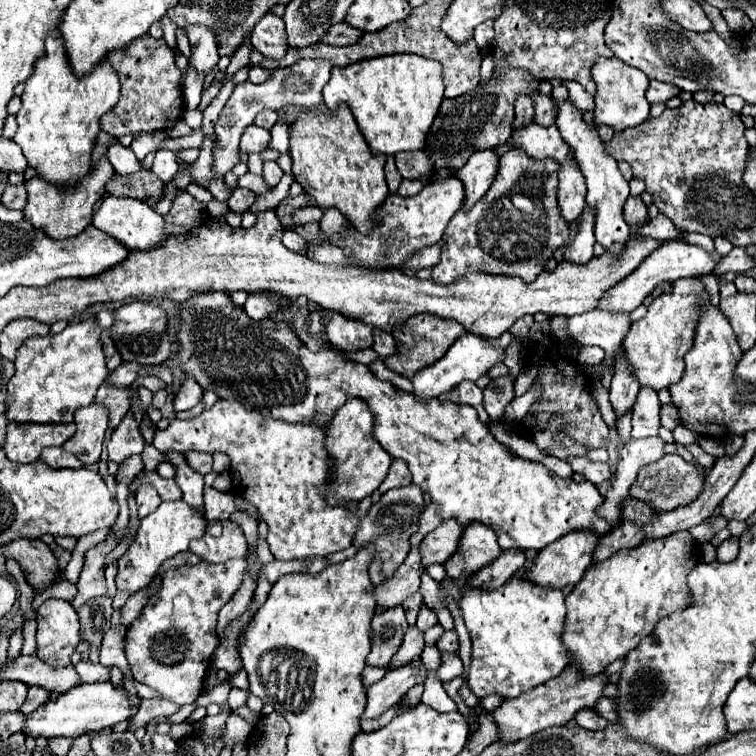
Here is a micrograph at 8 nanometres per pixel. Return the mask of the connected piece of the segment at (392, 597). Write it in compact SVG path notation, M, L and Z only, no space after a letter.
M411 549L407 559L403 561L403 565L393 573L393 577L389 577L387 581L383 581L381 585L377 585L373 589L373 597L377 601L377 607L389 609L389 607L397 607L401 605L409 595L419 591L419 573L421 573L423 565L421 565L421 555L417 549Z

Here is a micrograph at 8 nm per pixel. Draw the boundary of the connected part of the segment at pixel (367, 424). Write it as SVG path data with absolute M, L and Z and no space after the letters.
M349 399L333 417L327 427L325 449L331 461L331 481L327 483L325 499L329 505L347 505L369 497L385 479L391 457L371 435L373 415L361 399Z

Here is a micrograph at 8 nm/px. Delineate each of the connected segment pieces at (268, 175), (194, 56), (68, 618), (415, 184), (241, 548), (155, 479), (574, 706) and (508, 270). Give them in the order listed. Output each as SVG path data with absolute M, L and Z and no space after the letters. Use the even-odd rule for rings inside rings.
M275 163L275 165L265 165L265 167L263 167L263 179L265 179L267 185L275 187L275 185L279 183L281 177L283 177L283 171L279 169L277 163Z
M187 27L185 33L189 35L189 41L191 41L189 67L203 75L211 73L219 61L215 35L211 35L211 31L207 31L207 27Z
M47 599L37 609L37 655L51 667L69 665L69 657L79 643L79 615L69 601Z
M403 179L397 193L403 195L403 197L409 197L409 195L417 195L421 189L423 189L423 183L421 183L421 181L415 181L415 179Z
M211 521L205 529L205 535L197 541L191 541L189 549L205 561L211 563L225 563L229 559L245 557L247 541L243 529L233 521Z
M141 473L139 481L141 483L151 483L157 489L157 493L159 493L159 497L163 501L177 501L177 499L181 499L181 489L171 479L167 481L167 479L159 477L157 473Z
M567 665L563 669L563 673L555 679L551 679L549 683L543 683L519 697L513 699L505 699L493 713L493 721L499 729L499 743L517 743L521 739L527 739L529 735L543 731L547 727L555 727L555 725L567 725L573 715L581 709L591 709L595 705L595 701L603 695L603 687L607 683L605 673L601 675L593 675L593 677L585 677L577 671L577 667Z
M513 147L507 153L503 153L499 157L497 177L495 177L493 185L489 187L489 191L483 195L483 199L479 199L471 211L459 211L449 221L445 235L443 235L445 245L441 251L441 261L433 267L433 279L437 283L447 285L447 283L453 283L455 279L459 279L467 273L483 271L483 273L493 273L493 275L521 277L527 283L535 281L535 277L543 271L545 263L553 257L553 251L559 245L563 245L567 235L569 235L569 225L563 223L563 217L559 215L559 207L557 207L557 181L559 181L559 161L549 159L549 157L547 159L533 159L521 147ZM515 193L527 195L533 201L533 205L541 211L539 219L533 219L533 221L519 219L519 211L515 211L513 203L509 201L511 195L515 195Z

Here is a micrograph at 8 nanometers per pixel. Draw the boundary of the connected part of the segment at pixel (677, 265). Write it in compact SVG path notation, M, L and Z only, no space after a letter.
M679 239L665 241L649 257L645 257L641 261L641 265L631 275L627 275L623 281L619 281L615 287L611 287L607 291L607 295L599 301L597 309L599 311L609 311L609 313L631 313L633 309L637 309L643 303L643 299L647 295L653 293L653 289L659 283L663 283L663 281L675 283L675 281L687 279L687 277L709 275L709 273L713 273L713 269L715 269L715 257L709 251L705 251L703 247L689 245L689 243L683 243Z

